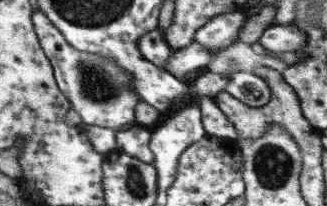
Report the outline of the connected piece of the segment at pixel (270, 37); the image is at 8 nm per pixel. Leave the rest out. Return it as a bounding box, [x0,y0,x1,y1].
[257,25,305,53]

